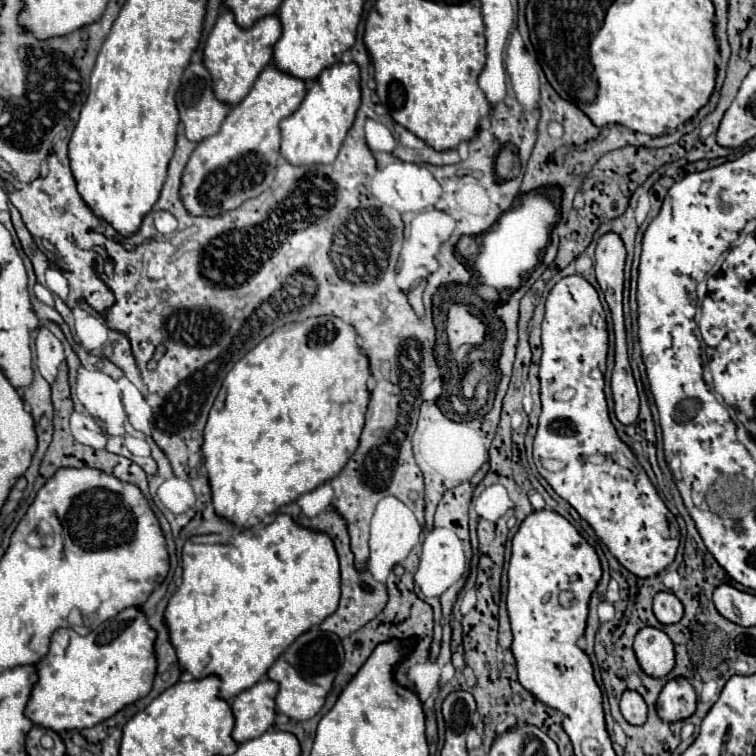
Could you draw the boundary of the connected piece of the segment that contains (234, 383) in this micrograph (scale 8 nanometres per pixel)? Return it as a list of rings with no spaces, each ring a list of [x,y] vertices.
[[[315,316],[315,318],[307,318],[303,322],[291,322],[287,326],[281,326],[279,330],[275,330],[275,334],[269,334],[251,352],[247,352],[233,366],[233,370],[227,374],[227,378],[223,380],[221,392],[219,392],[211,412],[209,412],[209,420],[207,420],[207,426],[205,426],[205,442],[203,442],[201,450],[203,450],[205,468],[207,468],[207,476],[209,476],[209,484],[211,484],[211,492],[213,492],[215,512],[219,516],[231,520],[237,526],[249,528],[249,526],[261,522],[267,514],[275,512],[277,508],[281,508],[289,502],[295,502],[299,496],[315,490],[319,484],[327,482],[327,480],[335,478],[359,446],[359,436],[361,436],[361,430],[363,430],[363,424],[365,424],[367,404],[369,404],[369,396],[371,396],[369,390],[367,390],[369,376],[371,376],[369,358],[357,346],[355,328],[347,322],[343,322],[341,318],[335,318],[335,316]]]

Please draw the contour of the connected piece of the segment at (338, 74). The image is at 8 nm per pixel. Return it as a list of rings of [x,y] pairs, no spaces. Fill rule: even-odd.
[[[339,62],[323,70],[307,90],[301,106],[281,120],[281,154],[295,166],[331,164],[339,154],[339,146],[343,146],[343,138],[355,120],[359,104],[359,66],[355,62]]]

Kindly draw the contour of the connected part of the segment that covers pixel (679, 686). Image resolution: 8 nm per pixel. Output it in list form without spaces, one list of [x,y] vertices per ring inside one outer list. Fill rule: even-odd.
[[[675,678],[665,684],[657,698],[659,718],[663,722],[681,722],[695,714],[697,694],[687,678]]]

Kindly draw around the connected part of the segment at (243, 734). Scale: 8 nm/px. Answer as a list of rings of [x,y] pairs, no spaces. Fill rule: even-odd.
[[[263,678],[253,688],[241,692],[231,708],[235,714],[235,728],[233,728],[233,740],[235,742],[247,742],[251,738],[257,738],[265,734],[277,716],[275,710],[275,696],[279,692],[279,684]]]

